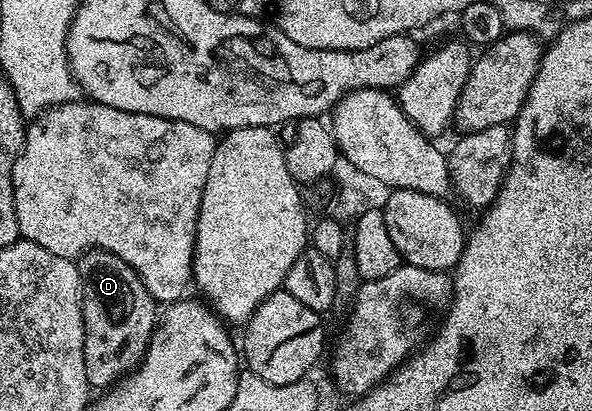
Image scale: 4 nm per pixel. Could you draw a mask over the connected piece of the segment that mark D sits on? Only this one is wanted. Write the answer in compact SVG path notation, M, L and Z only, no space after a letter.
M98 249L85 250L79 258L75 259L75 263L84 293L80 307L84 313L86 380L89 387L92 388L96 388L96 386L111 388L124 375L132 373L143 362L148 342L152 339L152 331L156 329L158 304L150 296L150 292L146 292L146 284L142 284L138 272L134 272L134 268L130 268L130 264L126 264L126 260L114 256L114 252Z

